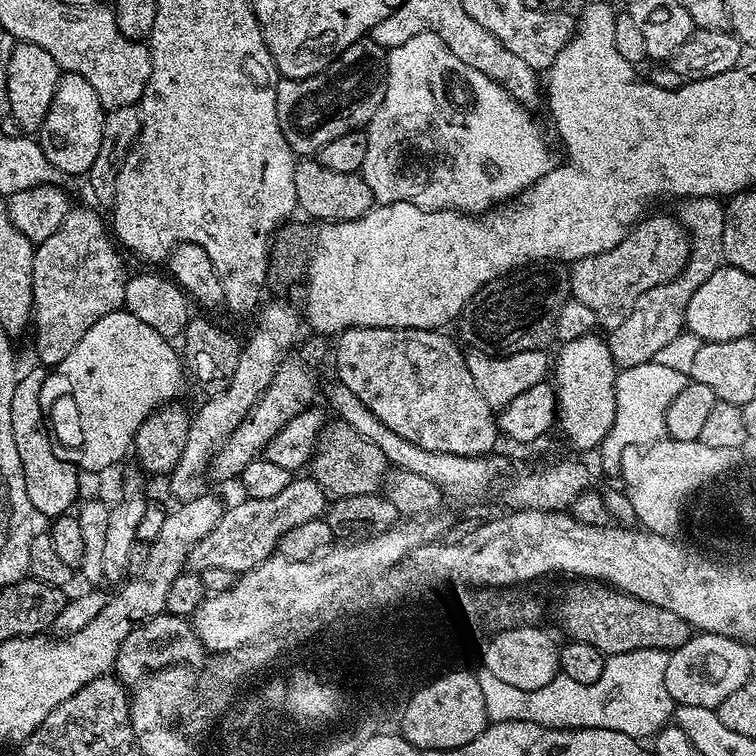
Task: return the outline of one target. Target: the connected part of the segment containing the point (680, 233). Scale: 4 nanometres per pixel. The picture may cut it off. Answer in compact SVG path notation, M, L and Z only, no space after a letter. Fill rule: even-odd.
M675 215L651 216L641 219L622 238L622 242L618 242L618 246L577 260L571 265L571 299L582 302L582 306L590 306L601 329L611 330L622 326L642 294L654 290L665 280L673 280L688 265L690 236L684 225Z

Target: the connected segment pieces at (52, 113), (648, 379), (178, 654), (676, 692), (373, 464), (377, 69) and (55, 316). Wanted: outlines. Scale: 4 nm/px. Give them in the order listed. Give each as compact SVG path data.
M64 72L58 86L54 90L54 98L50 102L50 110L38 133L40 149L54 162L65 177L83 177L94 166L94 158L102 147L102 126L104 125L105 109L94 91L94 86L82 78L82 74Z
M639 364L634 368L620 368L616 374L616 413L614 426L608 431L602 447L623 457L633 446L656 443L656 432L666 433L666 410L670 402L690 383L672 364Z
M167 614L152 616L130 634L126 634L126 638L122 643L120 643L114 675L121 684L125 686L136 686L145 678L146 674L161 671L172 665L189 663L189 661L193 659L191 656L197 655L197 657L199 657L201 652L202 645L196 637L193 625L189 623L185 617L169 616Z
M713 632L689 635L679 648L672 649L666 662L666 690L677 704L717 708L738 686L754 674L749 645Z
M339 418L325 423L318 447L310 461L311 479L315 480L325 493L333 497L341 496L374 496L384 487L384 476L390 470L386 454L374 446L374 442L366 442L354 426L342 422Z
M370 38L352 44L319 76L297 81L277 79L278 126L282 126L292 151L297 157L312 158L326 142L363 129L382 106L387 81L388 53Z
M73 207L60 229L50 234L46 242L35 245L32 263L32 324L34 332L36 328L36 356L44 364L60 365L70 355L70 350L82 342L86 330L90 330L98 318L106 318L106 314L124 308L126 282L130 272L124 269L124 260L116 253L117 245L110 237L105 221L104 224L100 221L101 213L96 212Z

